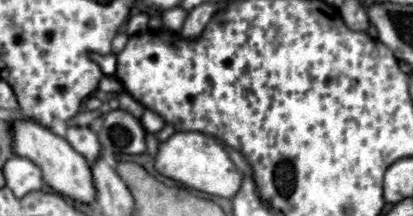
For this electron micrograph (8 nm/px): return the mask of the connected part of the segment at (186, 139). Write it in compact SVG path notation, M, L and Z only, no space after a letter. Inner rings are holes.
M176 131L166 141L158 145L158 155L154 163L156 171L164 177L180 181L182 185L208 193L232 199L242 183L242 173L236 169L224 147L210 135L196 133L196 131Z

